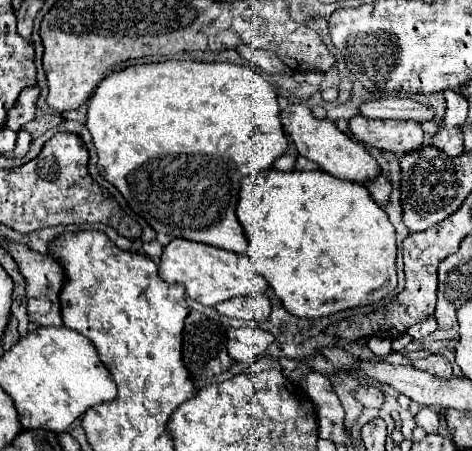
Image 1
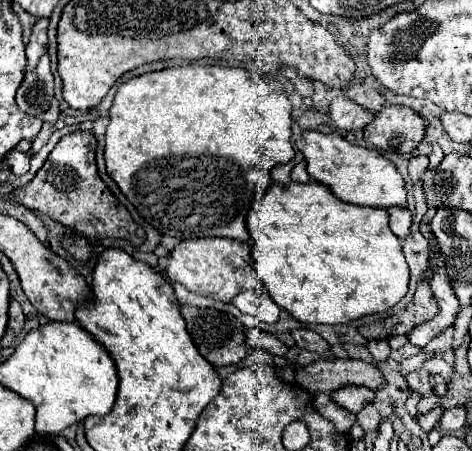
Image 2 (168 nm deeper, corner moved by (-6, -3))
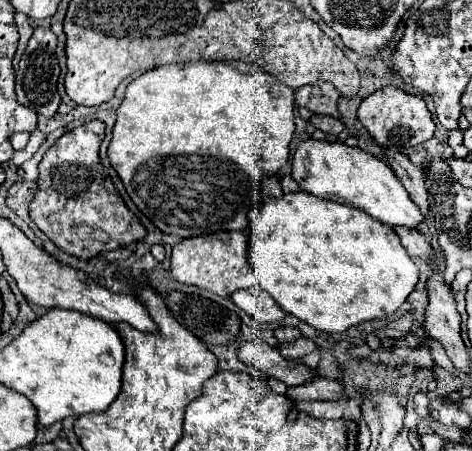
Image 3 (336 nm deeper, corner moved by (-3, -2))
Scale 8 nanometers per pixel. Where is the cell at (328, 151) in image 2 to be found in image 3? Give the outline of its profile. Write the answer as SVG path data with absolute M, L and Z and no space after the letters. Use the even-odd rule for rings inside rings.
M307 138L297 146L293 154L291 176L303 192L355 206L391 228L417 228L423 222L421 210L409 198L409 192L403 188L393 170L383 160L363 152L361 148L349 148L341 142L319 142Z

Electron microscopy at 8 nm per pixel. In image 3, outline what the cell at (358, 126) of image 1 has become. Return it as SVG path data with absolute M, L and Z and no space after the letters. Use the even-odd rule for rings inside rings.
M385 86L381 90L375 90L367 98L363 98L359 104L357 116L361 124L369 130L375 144L397 152L403 152L407 148L413 148L429 140L435 132L435 124L431 120L431 112L427 110L425 100L419 94L409 94L397 86Z

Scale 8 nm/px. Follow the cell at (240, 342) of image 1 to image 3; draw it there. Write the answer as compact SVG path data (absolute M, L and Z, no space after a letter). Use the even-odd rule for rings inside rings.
M297 338L295 342L289 342L289 344L281 344L279 346L279 352L283 354L283 358L287 358L287 360L299 360L299 358L303 358L303 356L307 356L309 352L313 352L317 346L311 342L311 340L307 340L307 338Z

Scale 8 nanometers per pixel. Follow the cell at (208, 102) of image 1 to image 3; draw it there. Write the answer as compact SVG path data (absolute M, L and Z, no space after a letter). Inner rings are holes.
M239 60L233 62L194 61L191 64L167 64L161 68L153 68L139 78L135 78L125 92L121 106L117 108L117 122L113 128L113 138L109 144L109 158L117 174L121 176L127 194L135 202L135 206L165 234L177 234L181 238L193 238L199 234L213 234L221 230L245 230L249 226L249 212L261 202L261 178L275 174L287 164L289 158L289 142L295 132L293 122L295 98L293 90L281 84L275 76L267 74L263 68L255 64L245 64Z

